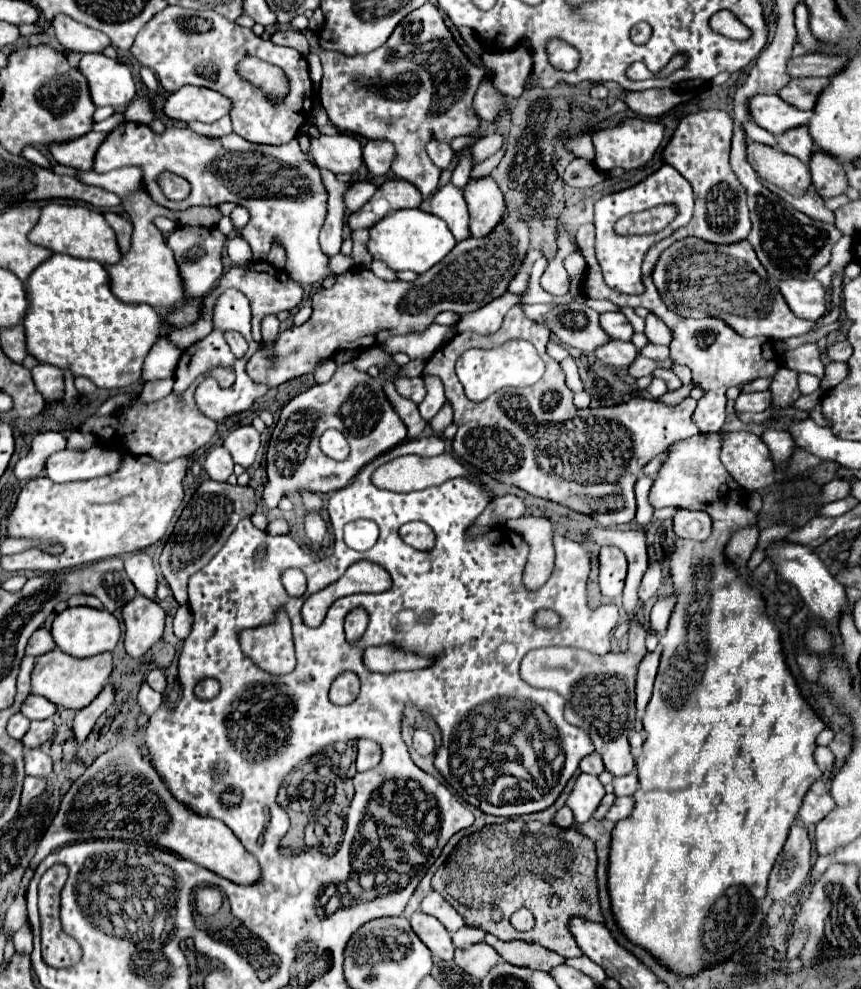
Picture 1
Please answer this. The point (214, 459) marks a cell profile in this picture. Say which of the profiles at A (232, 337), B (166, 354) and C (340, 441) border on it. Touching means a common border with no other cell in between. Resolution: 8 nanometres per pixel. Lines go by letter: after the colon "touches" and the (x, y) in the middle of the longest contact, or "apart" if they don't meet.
A: apart
B: apart
C: apart

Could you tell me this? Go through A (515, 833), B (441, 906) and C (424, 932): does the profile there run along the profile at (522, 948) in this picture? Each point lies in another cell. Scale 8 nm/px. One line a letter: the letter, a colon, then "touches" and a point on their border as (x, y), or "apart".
A: touches (528, 942)
B: apart
C: apart

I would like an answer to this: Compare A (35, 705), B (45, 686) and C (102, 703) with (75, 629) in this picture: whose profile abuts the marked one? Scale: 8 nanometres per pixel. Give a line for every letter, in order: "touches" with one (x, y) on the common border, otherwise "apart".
A: apart
B: touches (82, 657)
C: apart

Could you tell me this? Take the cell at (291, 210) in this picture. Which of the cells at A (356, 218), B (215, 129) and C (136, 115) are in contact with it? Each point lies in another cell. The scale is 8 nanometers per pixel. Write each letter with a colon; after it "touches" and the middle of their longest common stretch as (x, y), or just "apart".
A: apart
B: touches (208, 135)
C: touches (138, 122)

